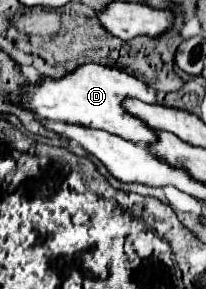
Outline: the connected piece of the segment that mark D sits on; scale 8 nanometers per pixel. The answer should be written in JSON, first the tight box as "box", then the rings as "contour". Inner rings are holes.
{"box":[16,64,158,146],"contour":[[[84,64],[60,80],[44,78],[40,84],[26,86],[22,92],[18,92],[16,102],[20,106],[36,112],[44,120],[80,124],[86,128],[98,128],[98,130],[116,134],[120,138],[126,138],[130,142],[142,142],[146,146],[154,146],[154,142],[158,142],[156,132],[146,122],[142,122],[140,118],[136,118],[124,110],[122,102],[126,98],[136,98],[146,104],[158,104],[156,90],[150,88],[146,82],[138,80],[136,76],[132,76],[124,70],[118,70],[118,68],[108,68],[108,66],[100,66],[100,64]]]}

